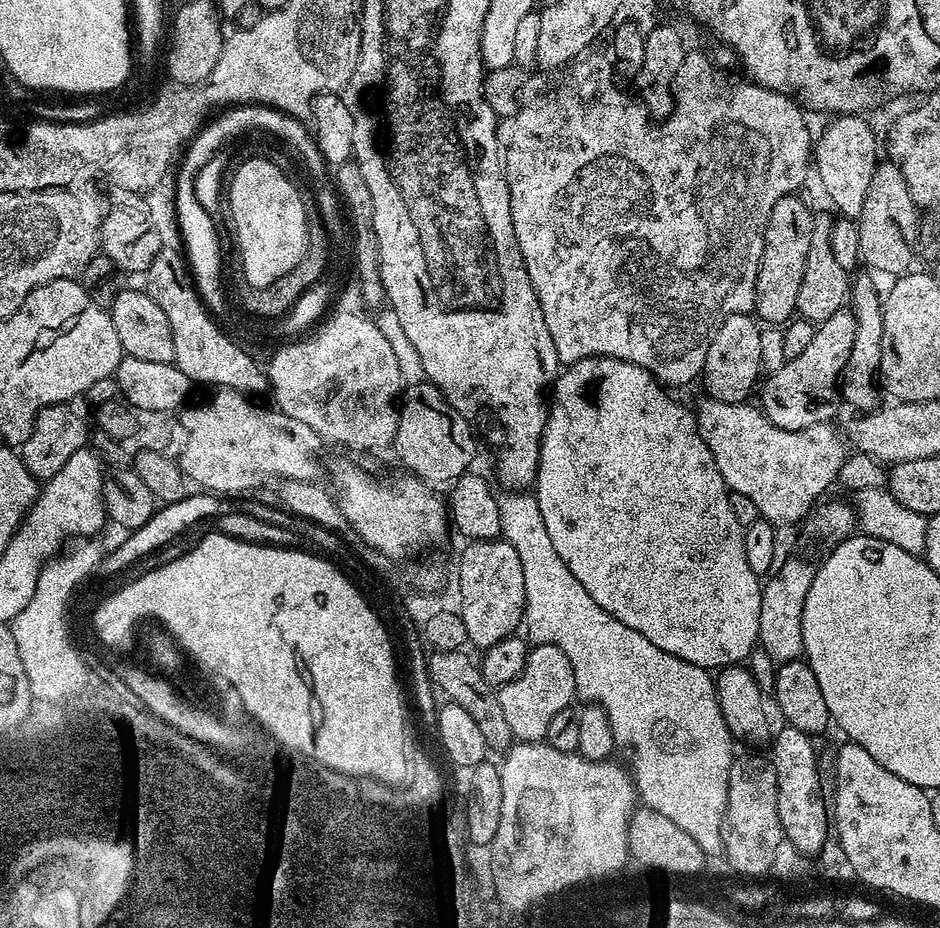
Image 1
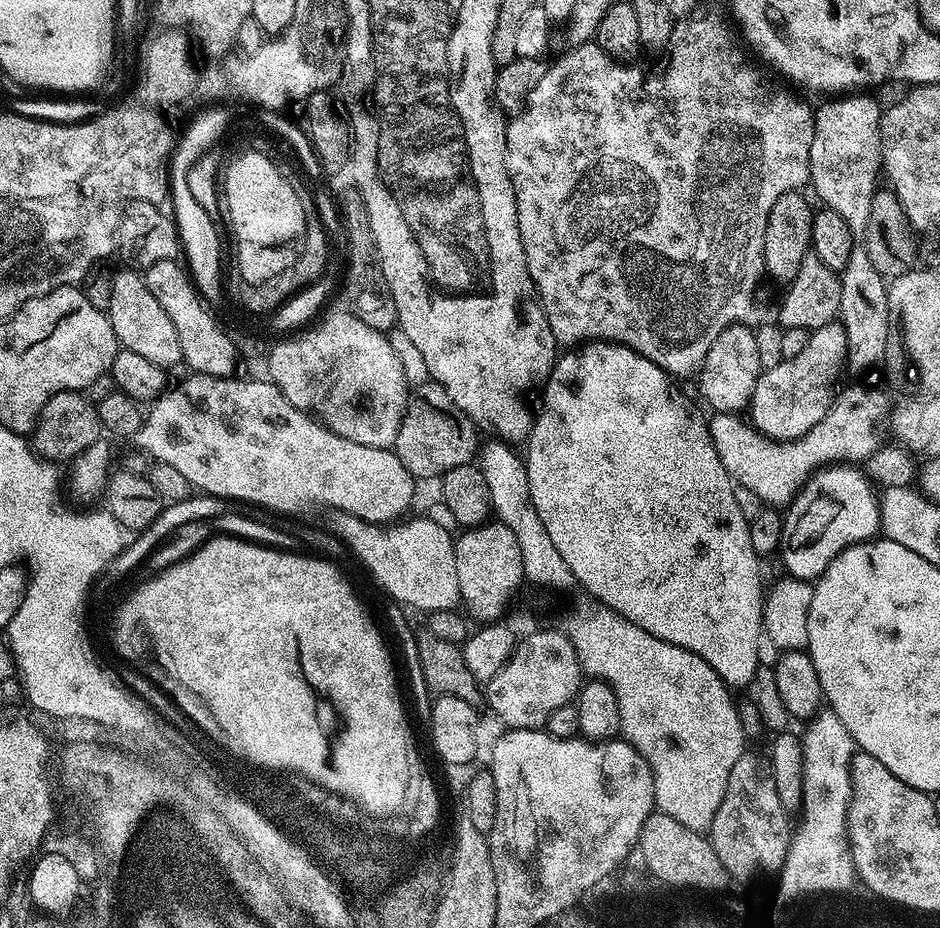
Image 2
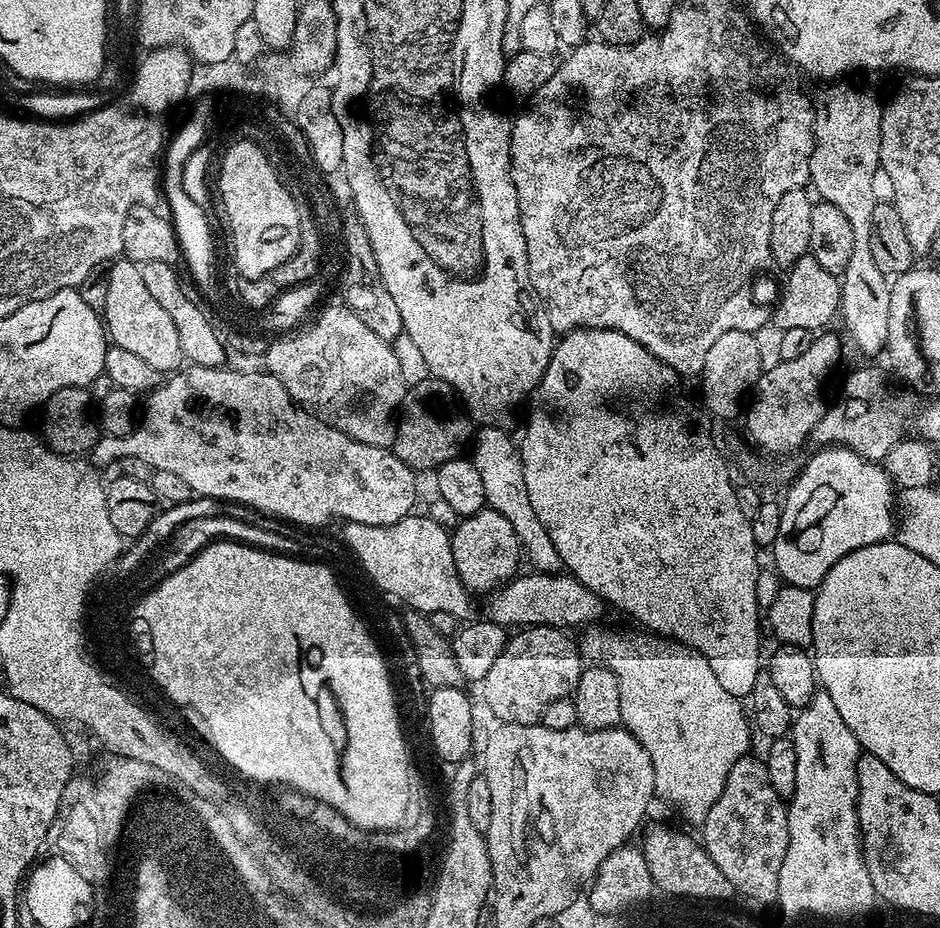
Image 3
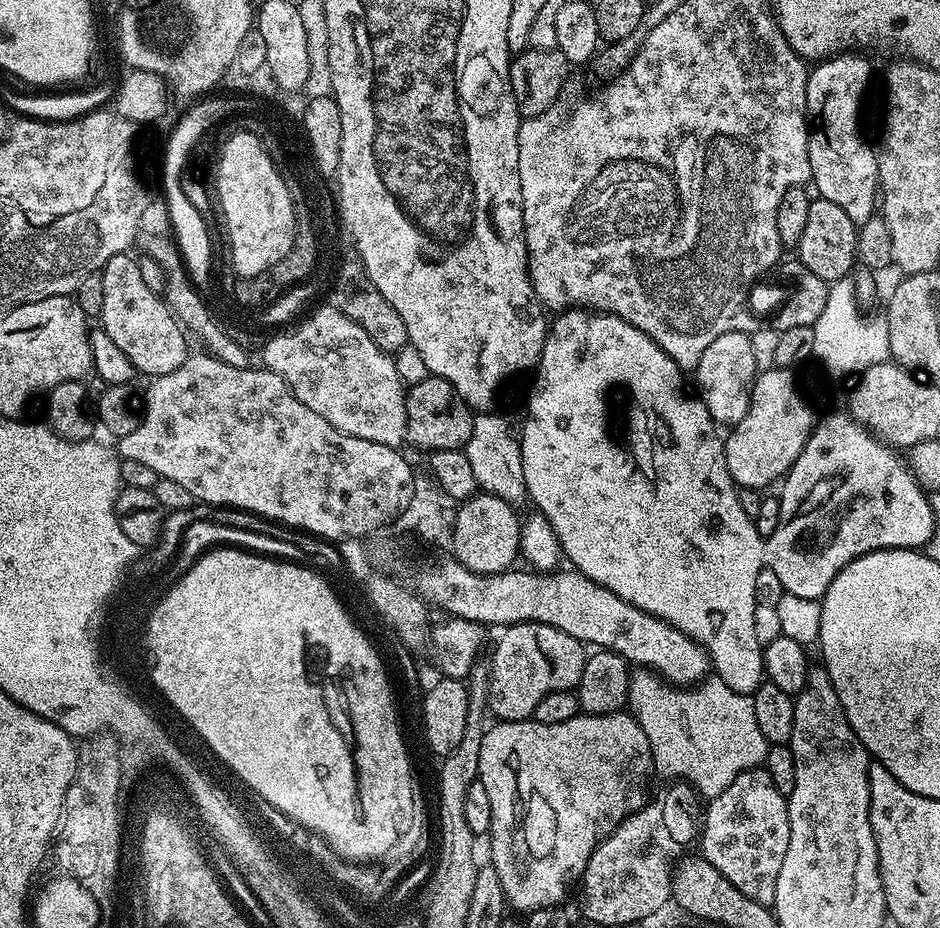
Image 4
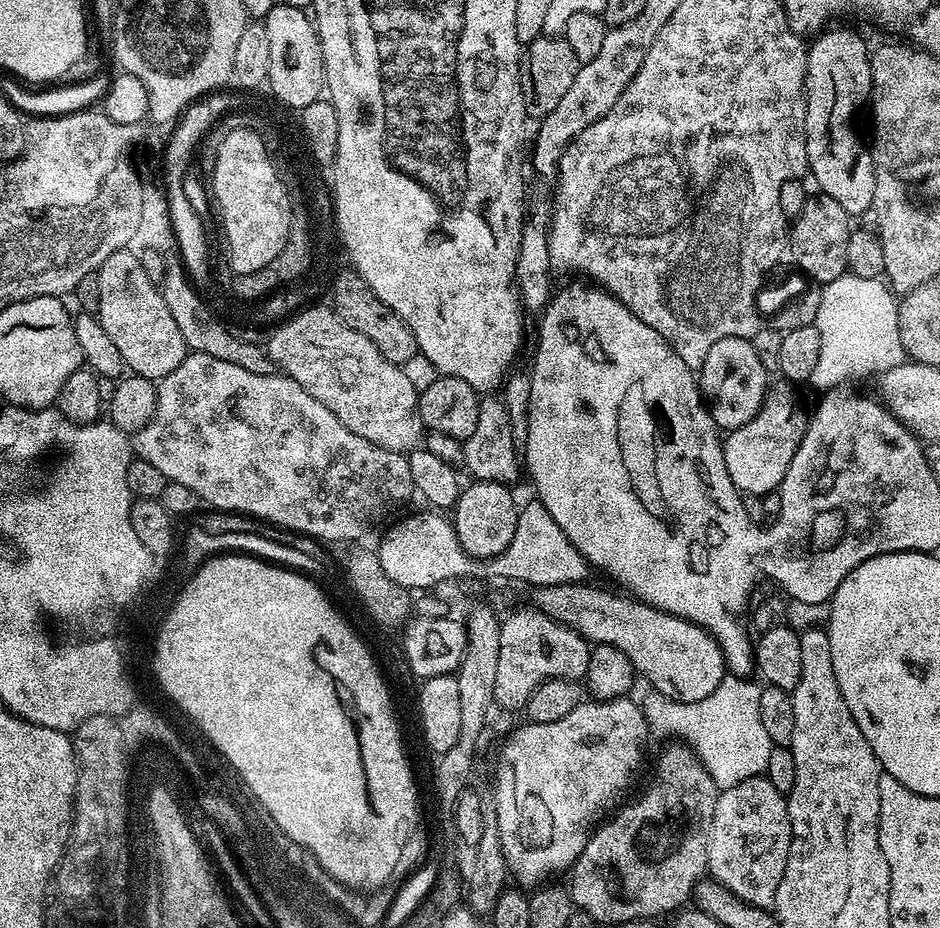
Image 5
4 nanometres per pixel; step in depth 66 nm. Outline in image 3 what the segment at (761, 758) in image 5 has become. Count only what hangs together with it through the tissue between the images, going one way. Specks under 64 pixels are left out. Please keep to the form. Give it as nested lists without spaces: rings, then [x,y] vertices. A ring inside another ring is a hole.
[[[592,626],[583,633],[584,637],[579,637],[578,647],[582,653],[583,659],[588,662],[595,662],[608,668],[618,678],[618,694],[622,698],[622,718],[620,724],[627,728],[629,732],[634,734],[634,738],[638,738],[638,742],[642,742],[642,746],[646,750],[646,754],[650,754],[650,762],[654,766],[654,782],[656,783],[656,796],[664,799],[666,803],[673,804],[690,823],[696,826],[703,825],[706,814],[710,814],[710,806],[714,806],[714,802],[718,802],[718,794],[722,794],[722,786],[726,786],[726,778],[730,774],[730,766],[734,766],[734,762],[738,762],[738,758],[749,755],[752,744],[752,734],[754,735],[753,725],[750,723],[749,713],[744,713],[744,708],[739,699],[730,694],[730,690],[722,687],[722,682],[718,682],[718,674],[714,674],[714,670],[710,666],[710,662],[706,662],[706,658],[702,658],[702,654],[698,654],[693,648],[685,648],[683,644],[675,642],[665,642],[660,638],[649,638],[644,636],[627,636],[624,632],[611,632],[608,628],[600,628],[601,626]]]

